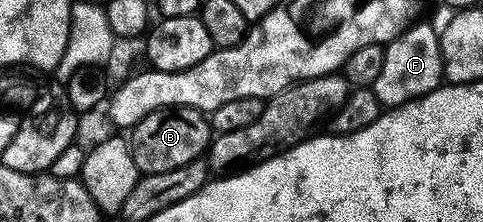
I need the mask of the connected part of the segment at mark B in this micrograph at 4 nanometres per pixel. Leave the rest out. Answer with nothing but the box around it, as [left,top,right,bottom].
[130,107,214,174]

